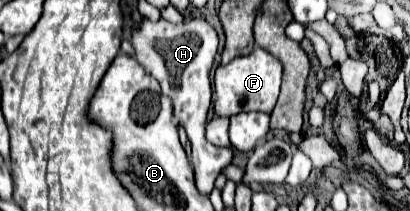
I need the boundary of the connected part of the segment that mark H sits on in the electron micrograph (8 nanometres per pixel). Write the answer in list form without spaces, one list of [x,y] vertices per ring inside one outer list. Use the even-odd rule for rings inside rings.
[[[142,18],[140,24],[132,26],[132,46],[136,50],[136,60],[140,66],[160,82],[162,92],[172,100],[174,106],[174,118],[178,126],[182,126],[188,134],[188,140],[192,144],[192,168],[196,178],[196,188],[200,194],[210,194],[214,188],[214,180],[218,178],[220,170],[232,162],[232,150],[230,148],[218,148],[208,144],[205,138],[207,114],[212,101],[212,82],[210,80],[210,68],[216,58],[218,50],[218,34],[216,30],[204,20],[204,18],[184,18],[180,24],[166,22],[160,18],[158,22],[152,22],[148,18]]]

